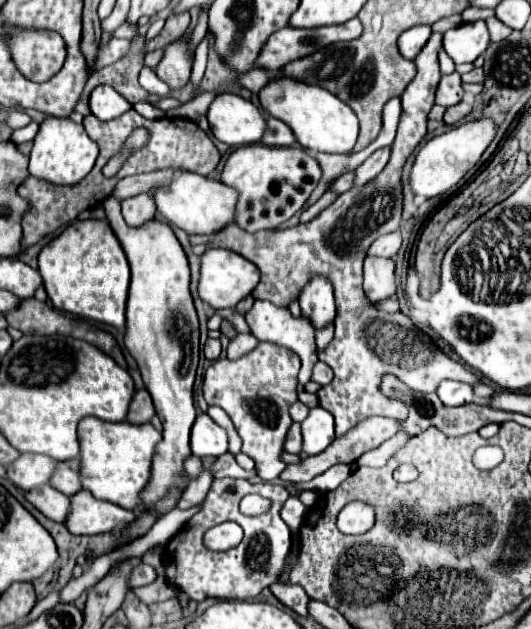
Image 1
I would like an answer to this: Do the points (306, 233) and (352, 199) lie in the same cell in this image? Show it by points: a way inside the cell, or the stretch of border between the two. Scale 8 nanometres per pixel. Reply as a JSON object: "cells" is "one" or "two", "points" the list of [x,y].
{"cells":"one","points":[[327,223]]}

